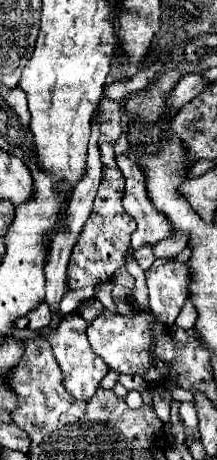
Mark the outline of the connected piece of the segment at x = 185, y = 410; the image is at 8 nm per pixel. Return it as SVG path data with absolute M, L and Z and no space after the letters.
M184 402L181 404L179 409L179 415L183 423L190 429L198 429L198 417L196 413L196 408L193 403Z

